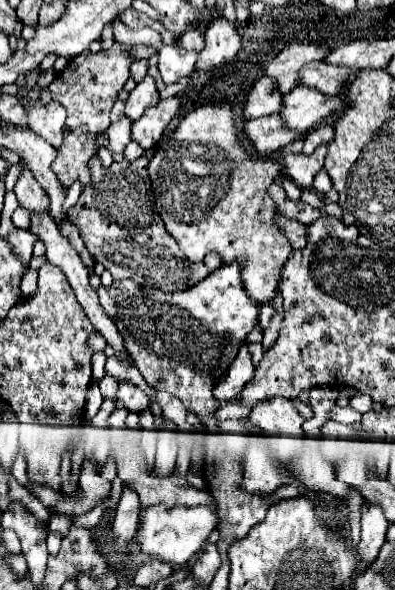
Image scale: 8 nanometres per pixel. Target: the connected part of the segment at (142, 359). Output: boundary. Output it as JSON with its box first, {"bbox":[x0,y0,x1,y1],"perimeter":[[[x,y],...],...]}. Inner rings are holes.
{"bbox":[97,264,259,432],"perimeter":[[[223,264],[205,280],[183,292],[161,292],[157,288],[141,286],[133,280],[119,280],[111,286],[99,286],[97,296],[103,310],[109,314],[109,318],[113,318],[115,326],[119,328],[125,340],[125,348],[129,350],[129,354],[133,354],[133,360],[137,362],[137,368],[145,382],[153,390],[165,390],[177,396],[183,406],[201,420],[207,432],[221,432],[217,426],[219,420],[215,418],[219,402],[213,396],[213,388],[235,360],[241,342],[245,342],[245,336],[257,326],[259,318],[259,302],[251,300],[245,292],[241,280],[241,264]]]}

